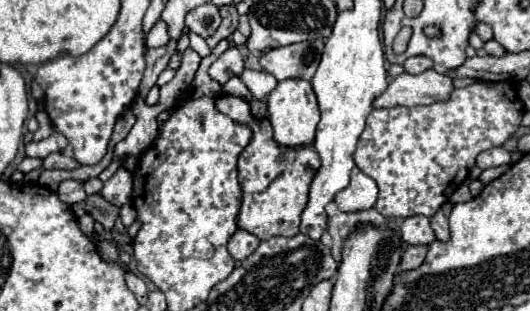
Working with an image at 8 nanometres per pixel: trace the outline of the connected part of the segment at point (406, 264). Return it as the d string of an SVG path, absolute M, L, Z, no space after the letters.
M418 245L418 247L408 247L408 249L404 251L402 261L400 261L400 269L402 269L402 271L408 271L408 269L418 269L418 267L424 263L426 251L428 251L428 247L424 247L424 245Z

